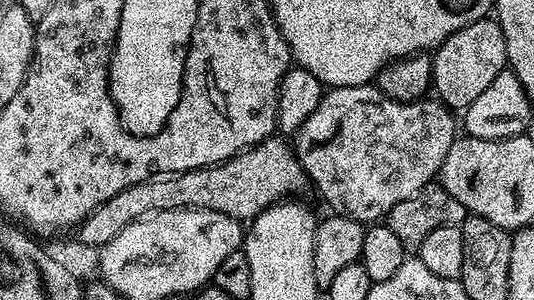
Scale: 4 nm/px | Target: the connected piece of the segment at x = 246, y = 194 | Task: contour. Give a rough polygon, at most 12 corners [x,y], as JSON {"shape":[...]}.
{"shape":[[267,139],[205,169],[151,179],[77,226],[107,245],[140,215],[207,209],[249,223],[302,195],[289,144]]}

